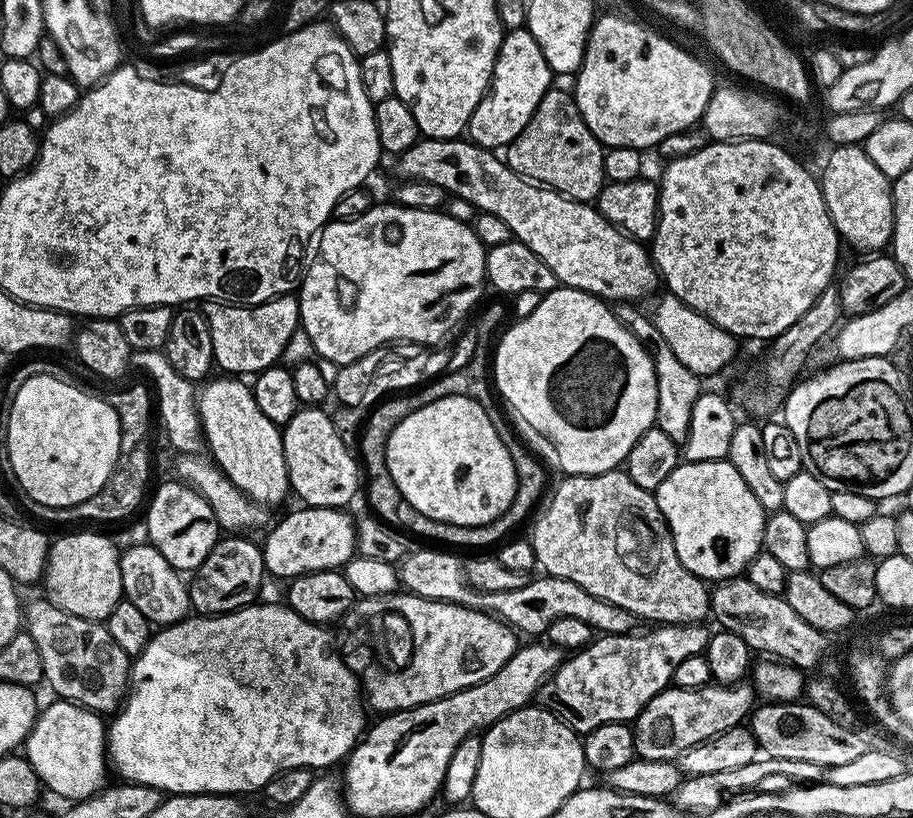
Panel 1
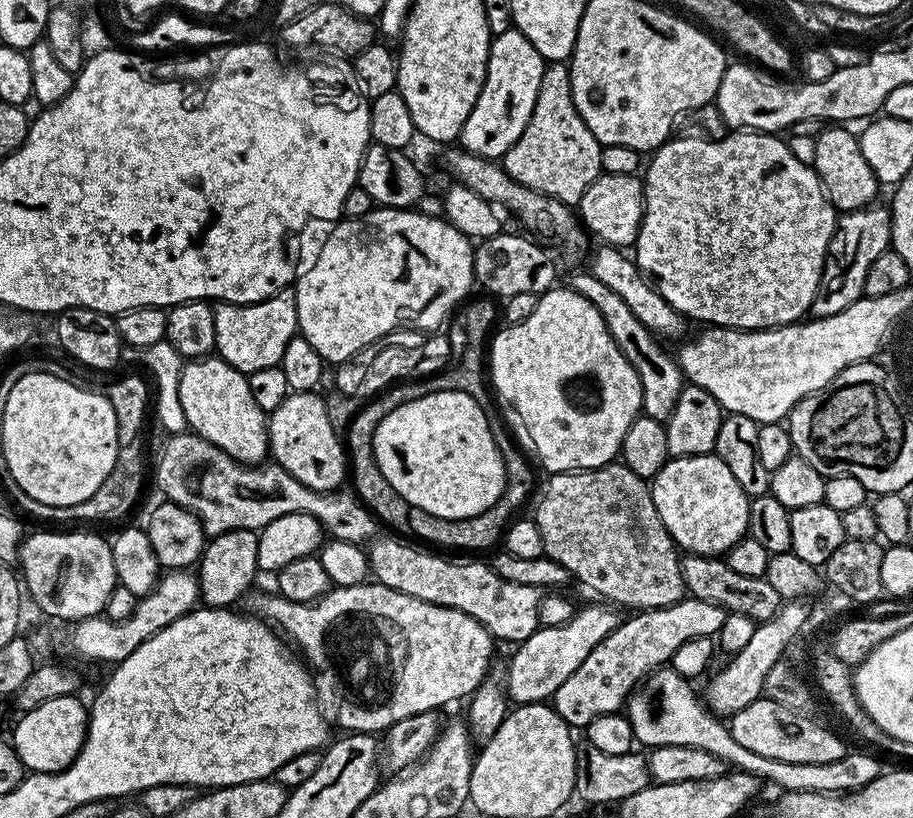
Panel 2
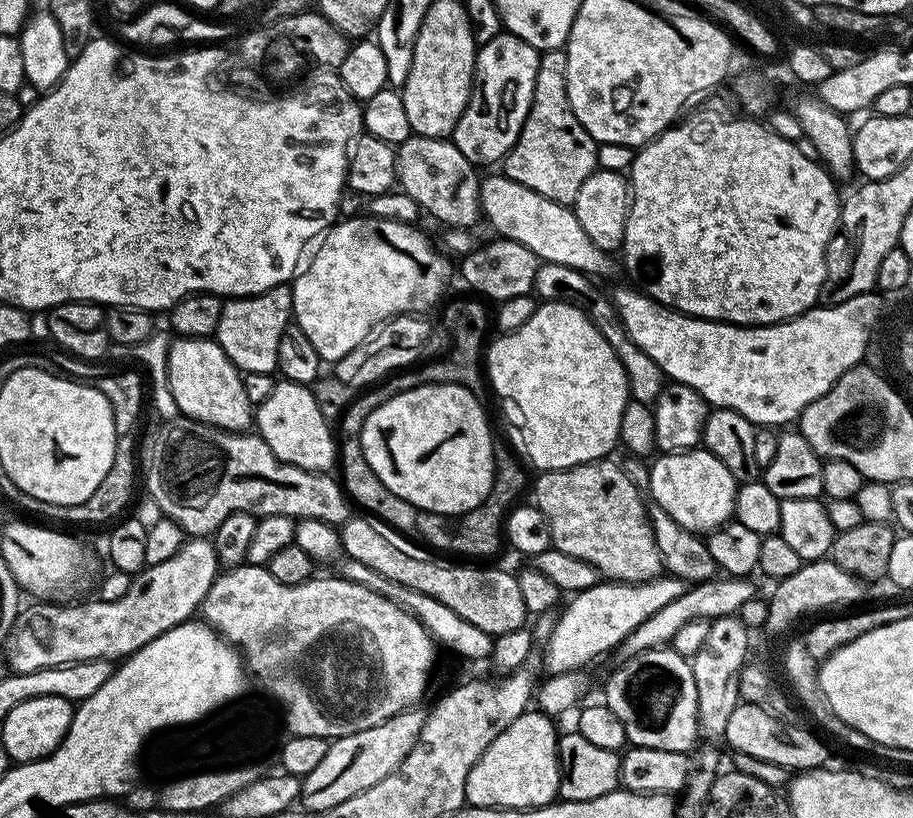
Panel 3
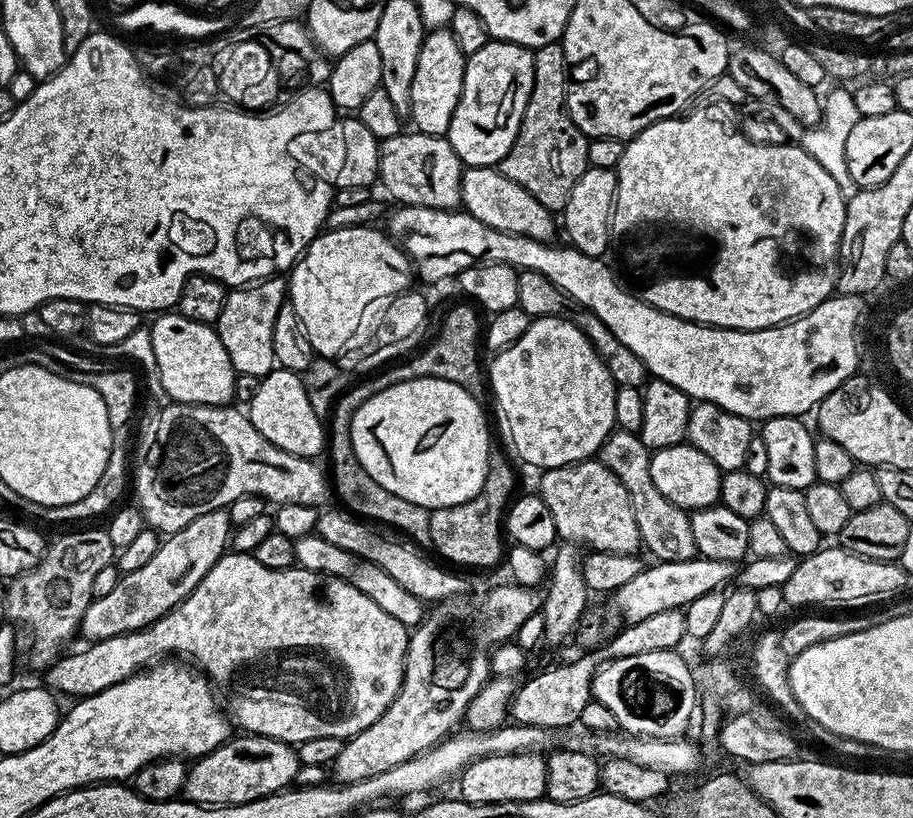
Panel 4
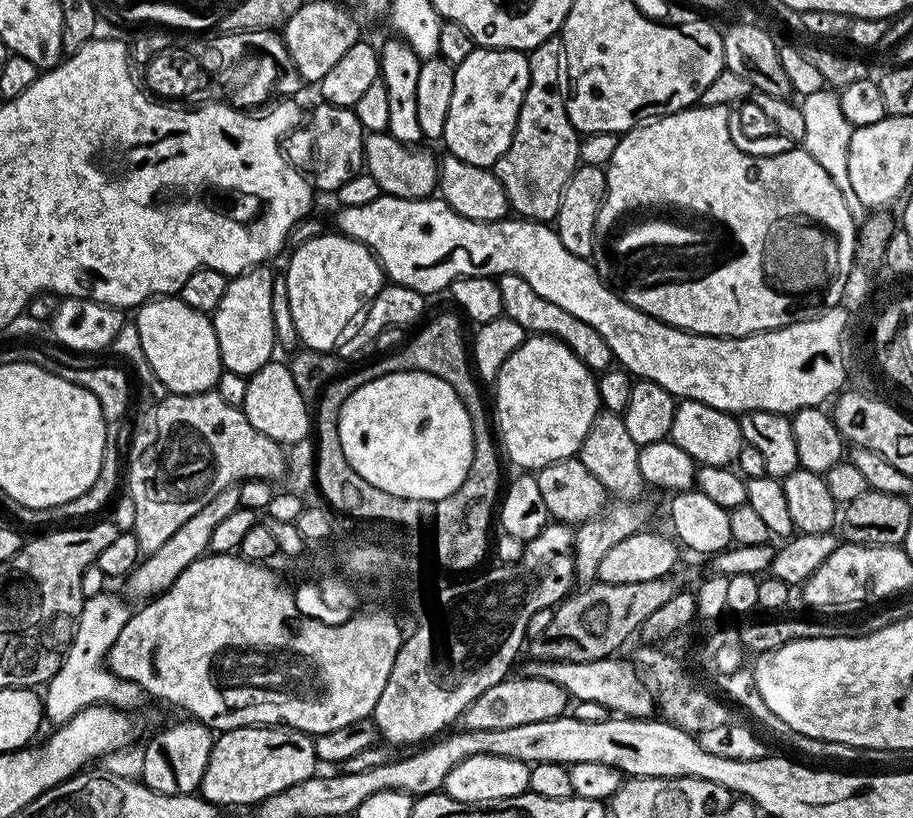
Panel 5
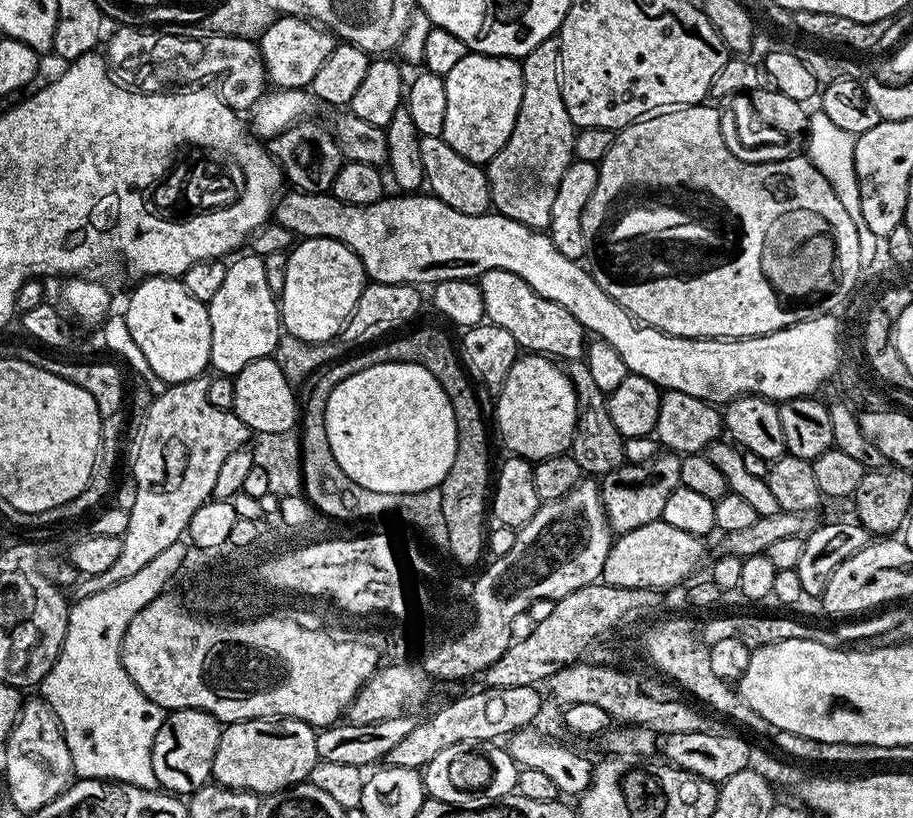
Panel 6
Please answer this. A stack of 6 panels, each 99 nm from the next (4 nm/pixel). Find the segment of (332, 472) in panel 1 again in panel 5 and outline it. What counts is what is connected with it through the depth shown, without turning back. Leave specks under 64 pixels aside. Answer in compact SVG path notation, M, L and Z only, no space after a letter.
M269 362L248 377L246 386L246 402L243 411L254 429L274 439L281 446L291 446L309 439L314 428L314 420L310 415L309 401L298 394L298 386L294 386L294 378L290 374L287 363Z

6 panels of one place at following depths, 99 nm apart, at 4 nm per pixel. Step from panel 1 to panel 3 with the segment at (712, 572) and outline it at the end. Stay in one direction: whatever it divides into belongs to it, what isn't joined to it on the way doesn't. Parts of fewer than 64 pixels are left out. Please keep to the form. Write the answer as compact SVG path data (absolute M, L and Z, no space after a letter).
M701 446L690 452L663 453L657 458L649 467L648 494L658 508L678 522L678 526L697 534L707 534L733 519L738 481L707 448Z

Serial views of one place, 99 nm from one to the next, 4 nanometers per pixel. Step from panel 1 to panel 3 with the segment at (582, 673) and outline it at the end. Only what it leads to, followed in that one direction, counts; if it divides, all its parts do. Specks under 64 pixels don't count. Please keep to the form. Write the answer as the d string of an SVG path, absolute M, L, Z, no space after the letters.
M728 576L727 578L708 580L705 584L693 584L685 587L684 593L678 598L674 598L674 602L670 602L670 606L662 606L662 610L658 610L658 614L650 614L650 618L646 618L646 622L642 622L642 626L638 626L638 630L634 630L624 639L623 655L625 657L636 656L651 648L671 645L675 634L686 623L695 620L711 622L723 616L737 615L740 607L745 602L750 602L752 596L757 595L758 589L751 584L752 582L751 579L743 576Z

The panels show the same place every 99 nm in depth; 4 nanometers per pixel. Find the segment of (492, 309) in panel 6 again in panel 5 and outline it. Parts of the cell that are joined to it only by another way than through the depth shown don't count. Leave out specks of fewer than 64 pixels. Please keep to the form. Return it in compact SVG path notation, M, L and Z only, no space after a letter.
M502 276L499 277L498 283L502 290L504 315L518 322L518 326L522 326L525 333L558 338L563 344L570 346L570 350L574 350L574 354L578 354L581 362L594 374L606 372L613 367L612 351L610 346L606 346L606 338L602 338L598 330L586 326L582 318L574 318L574 314L566 314L562 306L554 306L554 302L546 302L542 294L534 294L534 286L530 286L526 278Z

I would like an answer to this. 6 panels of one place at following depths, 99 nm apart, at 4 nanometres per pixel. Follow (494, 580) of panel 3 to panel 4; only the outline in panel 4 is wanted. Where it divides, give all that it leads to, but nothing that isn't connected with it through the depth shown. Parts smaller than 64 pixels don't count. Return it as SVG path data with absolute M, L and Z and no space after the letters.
M335 507L328 508L321 514L320 521L314 528L315 535L326 538L326 542L330 542L334 546L342 546L342 550L352 552L362 560L374 562L379 568L386 570L386 574L390 574L390 578L394 578L394 582L398 582L398 586L410 590L410 594L414 594L422 601L439 602L465 595L462 577L455 576L454 573L447 572L444 568L439 568L432 560L423 560L418 549L411 548L408 544L399 544L396 540L387 540L380 533L383 531L379 527L357 518L343 507Z

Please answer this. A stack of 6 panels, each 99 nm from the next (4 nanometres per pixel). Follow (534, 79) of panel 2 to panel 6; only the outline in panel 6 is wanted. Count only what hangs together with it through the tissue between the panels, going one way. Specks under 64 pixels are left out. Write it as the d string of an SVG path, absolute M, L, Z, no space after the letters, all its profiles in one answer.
M469 51L462 62L454 65L450 74L443 76L446 86L446 114L444 115L444 141L462 158L484 166L502 150L514 122L518 106L522 106L521 61L511 56L484 56Z

